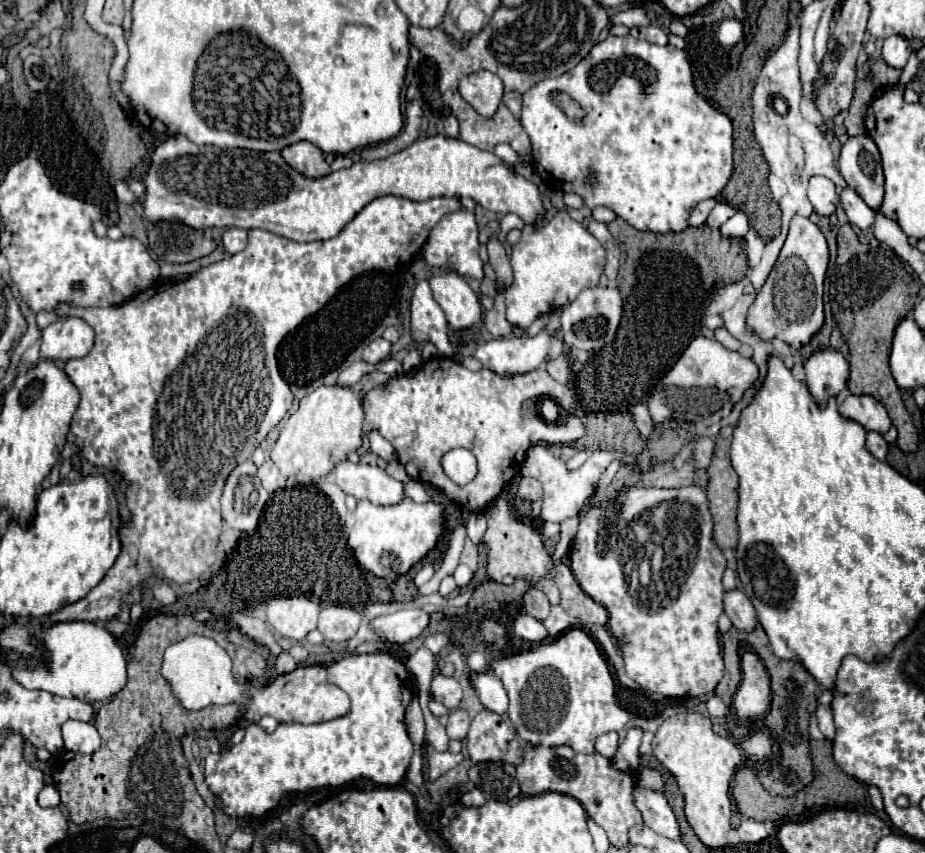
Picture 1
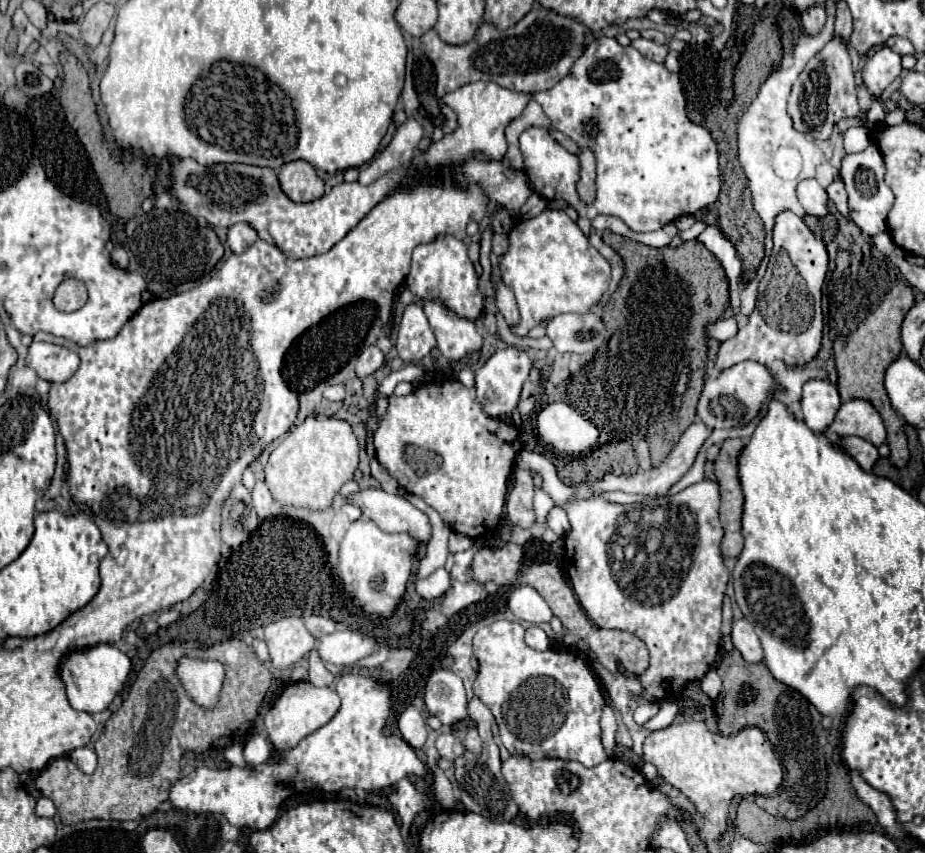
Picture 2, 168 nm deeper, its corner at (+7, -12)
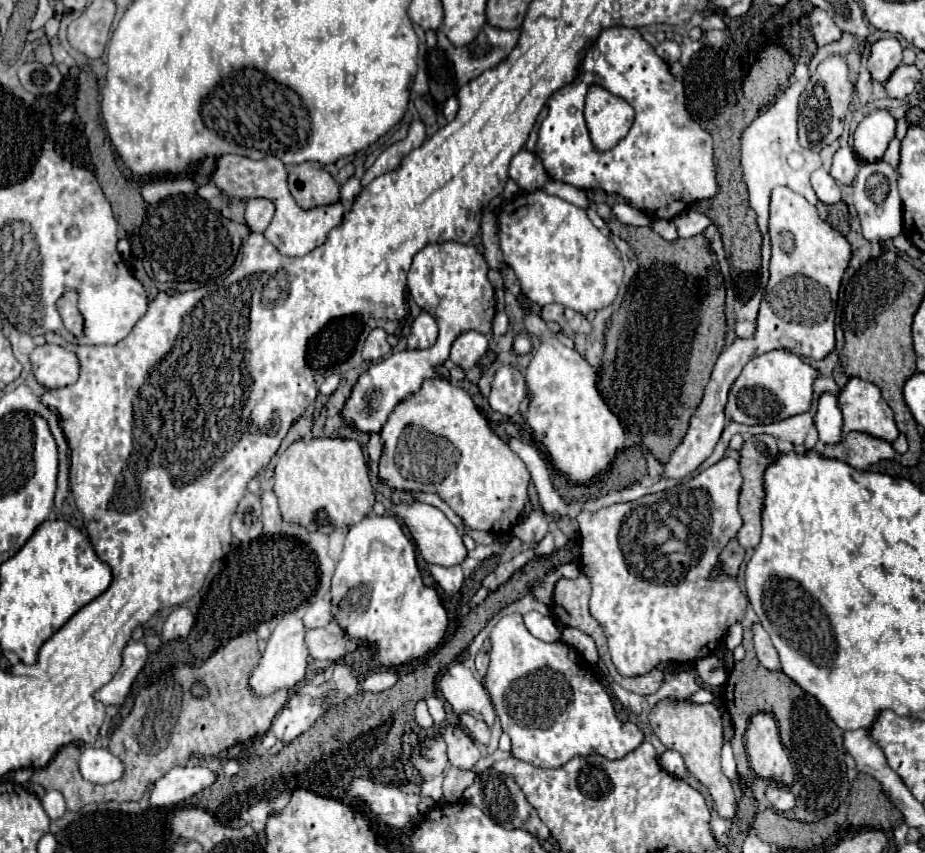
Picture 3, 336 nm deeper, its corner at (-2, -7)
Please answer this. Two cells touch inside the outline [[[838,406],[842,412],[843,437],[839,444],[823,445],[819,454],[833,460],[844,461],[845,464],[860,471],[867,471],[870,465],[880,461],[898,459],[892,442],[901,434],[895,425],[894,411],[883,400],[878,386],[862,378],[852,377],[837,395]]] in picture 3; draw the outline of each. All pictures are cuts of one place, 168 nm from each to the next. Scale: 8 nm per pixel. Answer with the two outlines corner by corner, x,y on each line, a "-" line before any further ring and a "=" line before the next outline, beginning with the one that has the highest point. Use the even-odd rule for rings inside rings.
852,377
848,380
846,386
839,391
837,399
843,417
843,434
854,431
862,432
890,443
894,442
901,434
895,425
894,411
883,400
878,386
872,382
867,382
866,380
862,380
862,378
=
855,431
845,433
839,444
823,445
819,454
844,461
860,471
867,471
870,465
882,460
898,459
897,452
890,442

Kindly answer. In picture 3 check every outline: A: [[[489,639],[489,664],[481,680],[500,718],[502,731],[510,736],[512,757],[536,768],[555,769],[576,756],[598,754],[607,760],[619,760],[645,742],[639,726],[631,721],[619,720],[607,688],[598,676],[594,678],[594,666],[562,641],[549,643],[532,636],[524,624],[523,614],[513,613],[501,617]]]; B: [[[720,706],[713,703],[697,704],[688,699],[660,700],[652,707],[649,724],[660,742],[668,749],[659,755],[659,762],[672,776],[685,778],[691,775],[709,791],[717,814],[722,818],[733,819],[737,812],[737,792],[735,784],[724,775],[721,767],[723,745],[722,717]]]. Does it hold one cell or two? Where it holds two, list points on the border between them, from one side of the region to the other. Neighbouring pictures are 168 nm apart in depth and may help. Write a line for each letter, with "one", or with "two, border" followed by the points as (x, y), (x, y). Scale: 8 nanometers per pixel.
A: one
B: two, border (668, 750), (675, 750), (683, 757), (689, 774)

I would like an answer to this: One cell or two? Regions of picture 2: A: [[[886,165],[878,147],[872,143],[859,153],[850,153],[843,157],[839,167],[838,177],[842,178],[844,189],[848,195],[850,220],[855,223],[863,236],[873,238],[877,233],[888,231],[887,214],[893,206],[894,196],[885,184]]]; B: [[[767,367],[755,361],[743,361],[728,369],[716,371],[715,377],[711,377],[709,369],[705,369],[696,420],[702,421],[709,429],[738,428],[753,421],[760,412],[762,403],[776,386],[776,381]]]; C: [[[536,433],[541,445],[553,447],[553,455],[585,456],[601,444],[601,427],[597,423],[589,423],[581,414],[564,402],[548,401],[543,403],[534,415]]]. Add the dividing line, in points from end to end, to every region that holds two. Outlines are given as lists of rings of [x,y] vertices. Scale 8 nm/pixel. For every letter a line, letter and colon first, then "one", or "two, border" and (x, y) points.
A: one
B: one
C: one

